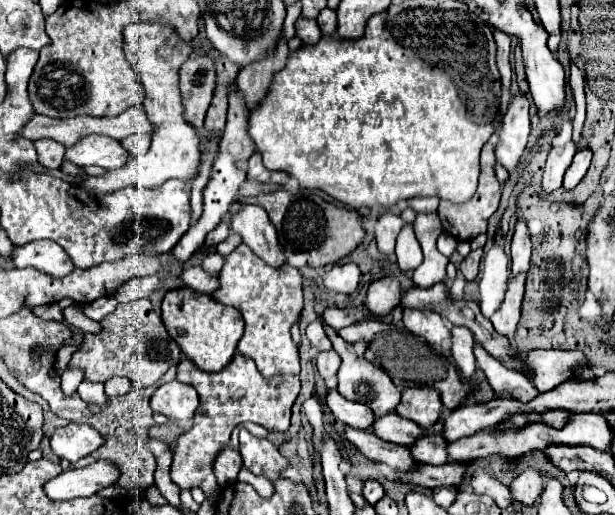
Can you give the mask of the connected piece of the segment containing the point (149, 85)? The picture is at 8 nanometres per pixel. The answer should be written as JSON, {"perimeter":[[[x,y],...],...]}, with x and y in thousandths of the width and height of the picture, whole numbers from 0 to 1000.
{"perimeter":[[[211,47],[202,54],[202,101],[208,120],[215,124],[215,132],[224,144],[224,159],[234,175],[234,202],[237,202],[237,217],[244,237],[250,241],[250,260],[247,260],[247,283],[241,291],[241,299],[228,311],[211,311],[205,322],[192,326],[192,330],[179,330],[166,342],[107,342],[98,338],[98,330],[75,330],[65,318],[29,318],[29,326],[59,334],[59,338],[81,338],[81,342],[94,342],[114,357],[127,357],[130,365],[137,365],[140,373],[146,373],[150,381],[172,381],[182,369],[192,369],[198,361],[218,357],[234,350],[237,342],[237,361],[260,361],[263,353],[276,350],[276,346],[293,346],[299,353],[309,353],[325,322],[325,295],[322,295],[322,256],[306,245],[296,229],[296,198],[293,198],[293,179],[289,179],[289,136],[293,128],[309,113],[309,105],[315,101],[312,85],[302,82],[296,74],[286,70],[286,58],[280,50],[270,47]]]}

